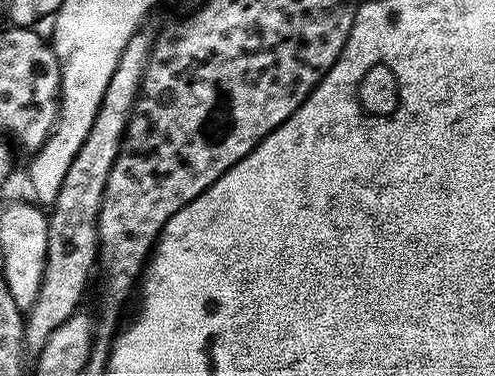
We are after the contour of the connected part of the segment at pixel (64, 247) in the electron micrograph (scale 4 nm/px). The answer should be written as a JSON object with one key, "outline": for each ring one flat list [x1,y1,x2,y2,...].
{"outline":[[143,24,124,44,124,52,120,52,120,64,116,64,116,72,112,72,112,80,108,80,108,92,104,92,104,100,96,112,96,120,92,120,92,132,88,132,88,140,84,140,76,160,72,160,67,174,64,177,63,187,52,206,49,207,46,223,48,224,48,252,44,260,44,276,40,288,36,292,36,300,32,308,25,311,24,325,22,328,22,345,25,353,36,356,48,344,48,336,64,324,72,315,79,311,78,304,86,292,86,285,90,282,90,273,95,273,98,260,98,213,104,196,104,188,108,184,108,172,112,172,112,164,122,147,122,138,126,135,126,125,130,114,134,111,134,105,138,99,138,93,144,80,144,72,150,63,150,53,154,50,156,30,150,24]]}

